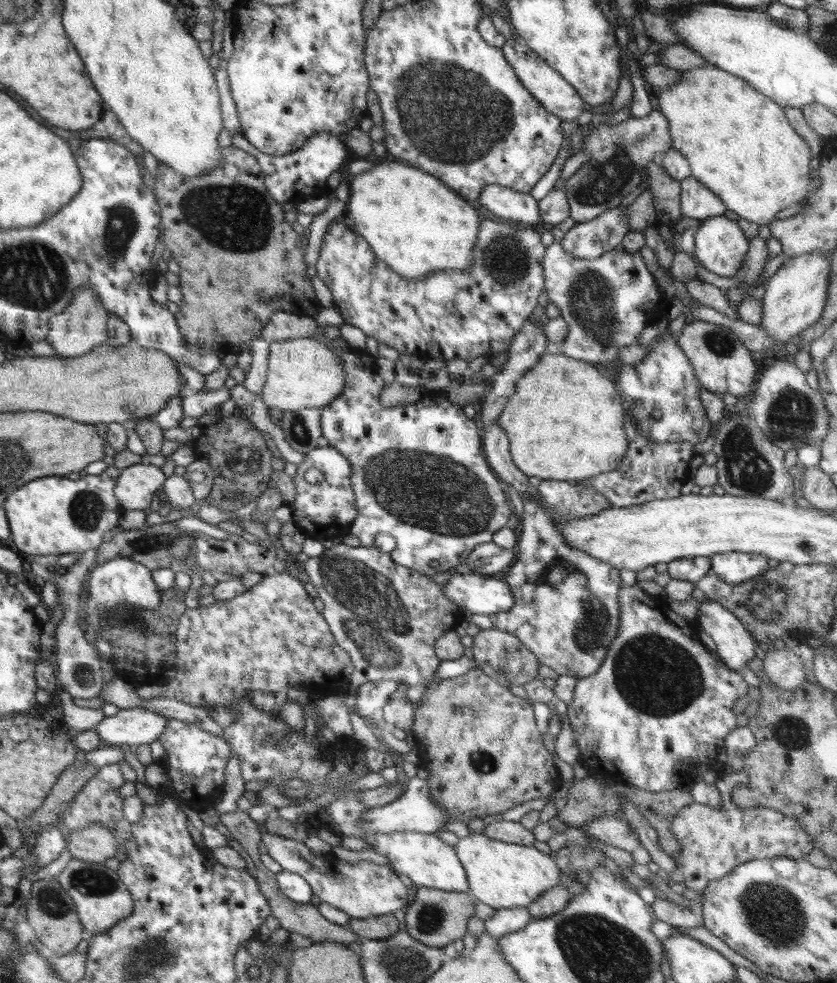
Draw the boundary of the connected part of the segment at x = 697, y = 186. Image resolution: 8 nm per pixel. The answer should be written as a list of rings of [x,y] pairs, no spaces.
[[[689,177],[679,181],[681,184],[681,211],[690,218],[699,220],[712,216],[723,216],[727,207],[714,192],[703,186],[698,179]]]

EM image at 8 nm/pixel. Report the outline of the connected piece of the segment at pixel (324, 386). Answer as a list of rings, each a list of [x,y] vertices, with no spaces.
[[[312,337],[290,338],[270,343],[266,384],[260,390],[264,404],[281,411],[324,408],[338,398],[346,384],[342,359]]]

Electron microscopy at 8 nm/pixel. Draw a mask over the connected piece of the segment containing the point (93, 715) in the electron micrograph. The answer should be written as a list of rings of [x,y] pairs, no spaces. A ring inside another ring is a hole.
[[[58,689],[57,693],[62,701],[63,720],[66,722],[66,727],[70,728],[73,733],[92,729],[104,718],[102,709],[77,706],[69,692]]]

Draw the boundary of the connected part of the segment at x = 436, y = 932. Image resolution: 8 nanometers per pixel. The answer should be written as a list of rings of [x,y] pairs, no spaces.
[[[418,887],[413,901],[406,905],[405,920],[407,933],[429,947],[445,947],[447,944],[463,939],[468,919],[476,914],[475,898],[469,893],[439,891],[436,888]]]

